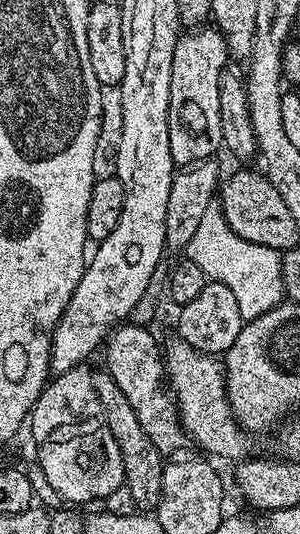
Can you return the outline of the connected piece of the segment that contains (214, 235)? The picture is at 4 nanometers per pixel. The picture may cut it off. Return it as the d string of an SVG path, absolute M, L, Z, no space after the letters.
M211 204L208 212L204 212L200 228L196 228L184 254L206 273L209 281L224 284L231 290L232 296L236 296L236 304L240 304L240 316L244 320L260 316L283 301L283 255L272 248L252 244L236 236L217 205Z

